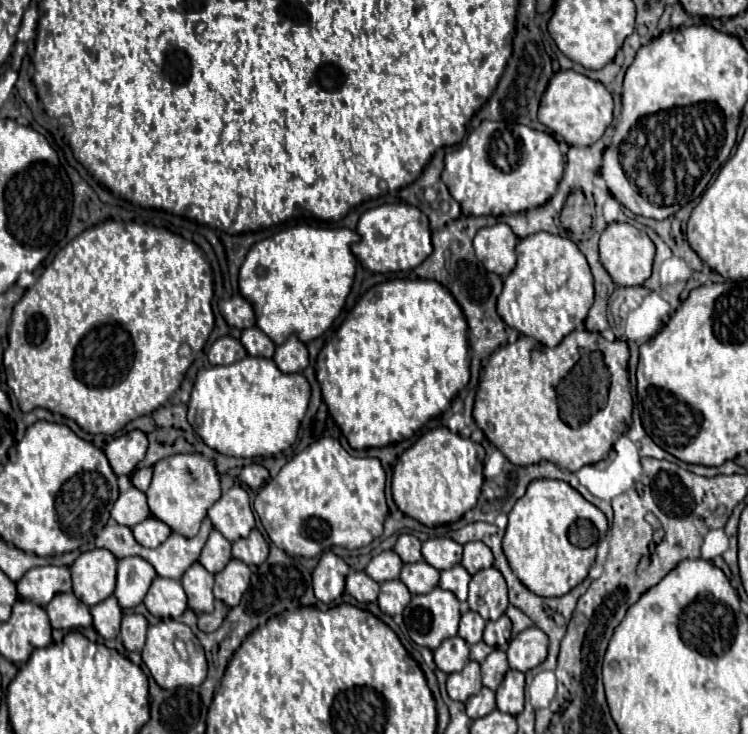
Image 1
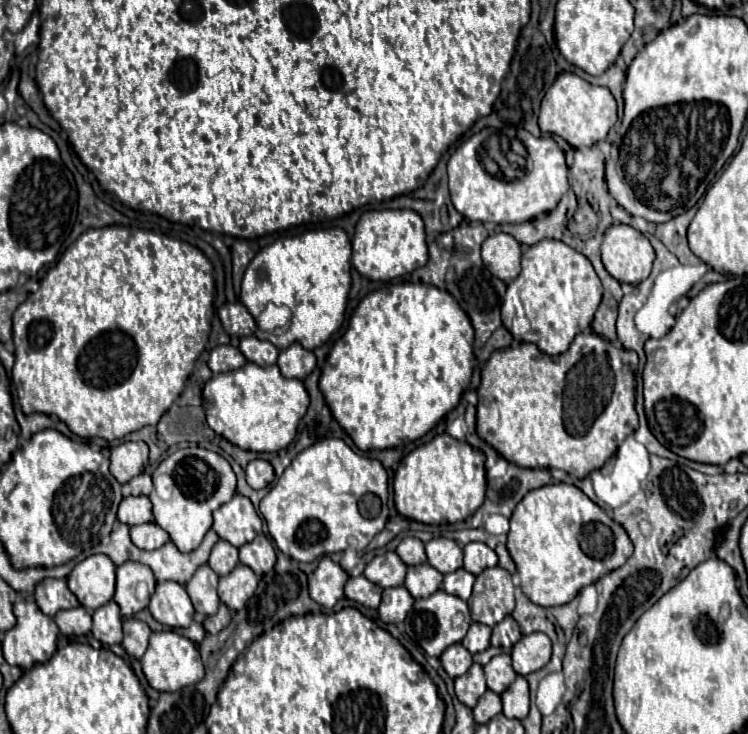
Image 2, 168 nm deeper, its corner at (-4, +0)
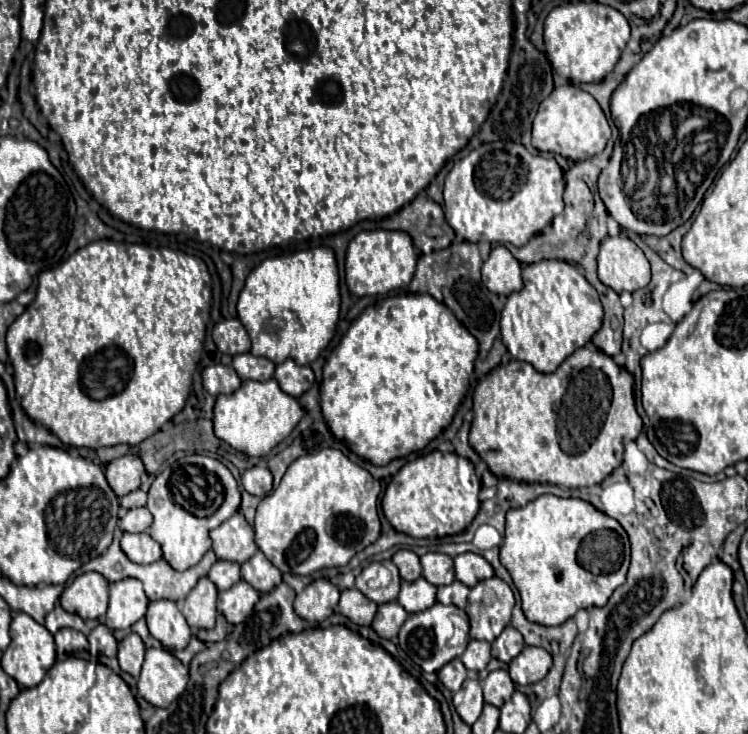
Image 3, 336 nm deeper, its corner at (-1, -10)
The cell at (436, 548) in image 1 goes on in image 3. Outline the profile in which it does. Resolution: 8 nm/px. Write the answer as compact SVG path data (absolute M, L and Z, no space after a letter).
M427 552L425 556L421 556L421 566L423 566L423 578L435 586L451 584L455 580L453 558L447 554Z

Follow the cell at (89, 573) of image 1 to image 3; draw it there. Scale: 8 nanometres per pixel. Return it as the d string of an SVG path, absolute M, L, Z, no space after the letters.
M99 572L79 574L61 594L61 606L81 618L103 618L109 600L109 582Z

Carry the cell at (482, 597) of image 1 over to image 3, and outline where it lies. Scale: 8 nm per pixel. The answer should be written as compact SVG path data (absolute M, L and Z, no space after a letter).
M497 576L473 586L465 606L471 622L471 638L493 642L511 622L514 605L513 590Z

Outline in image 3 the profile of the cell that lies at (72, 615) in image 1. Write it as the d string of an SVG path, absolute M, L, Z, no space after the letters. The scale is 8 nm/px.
M63 628L55 634L55 644L57 644L57 658L65 660L69 658L69 654L75 654L79 650L85 650L87 644L87 636L83 632L71 630L71 628Z

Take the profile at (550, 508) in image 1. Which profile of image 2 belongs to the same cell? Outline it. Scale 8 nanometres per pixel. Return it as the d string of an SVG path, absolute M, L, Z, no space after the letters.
M560 482L536 488L518 502L510 516L508 552L516 564L522 592L534 604L548 608L568 604L584 586L594 584L608 572L620 568L632 556L632 542L626 530L614 522L598 504L594 504L580 488Z

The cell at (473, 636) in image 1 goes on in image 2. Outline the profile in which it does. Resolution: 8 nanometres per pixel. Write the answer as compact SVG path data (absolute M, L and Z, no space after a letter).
M472 624L470 626L470 632L466 634L466 638L462 640L462 646L470 652L470 654L476 654L476 652L484 652L488 646L490 646L490 634L492 630L484 624Z

